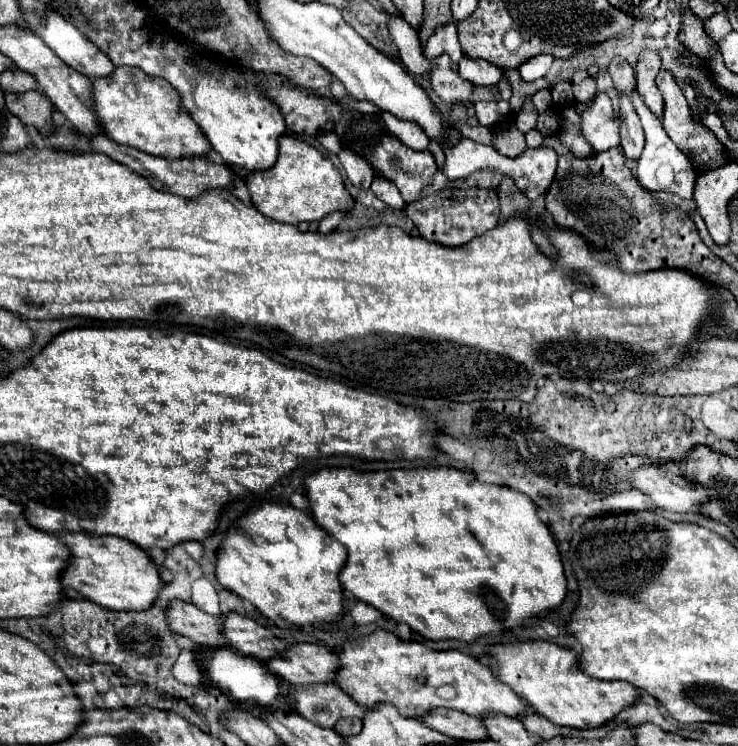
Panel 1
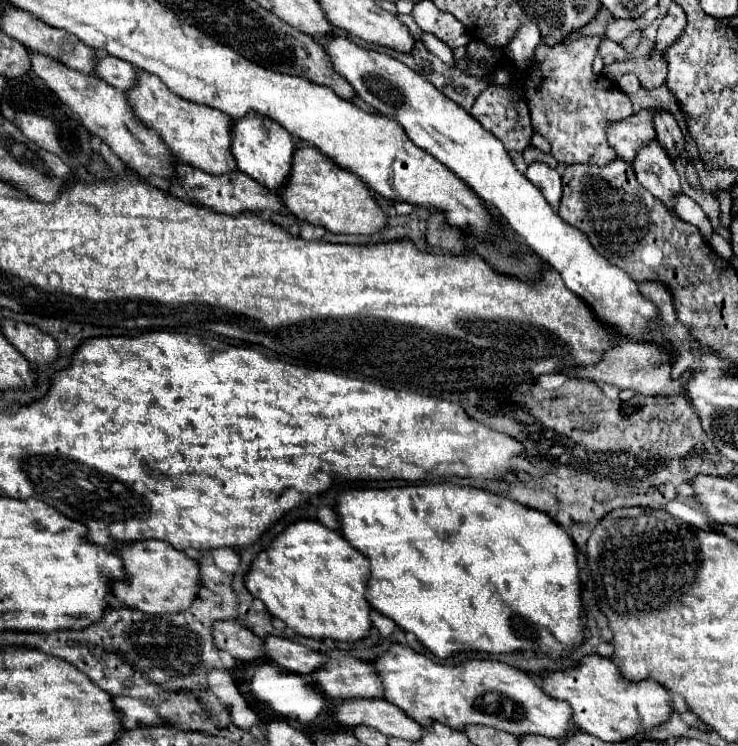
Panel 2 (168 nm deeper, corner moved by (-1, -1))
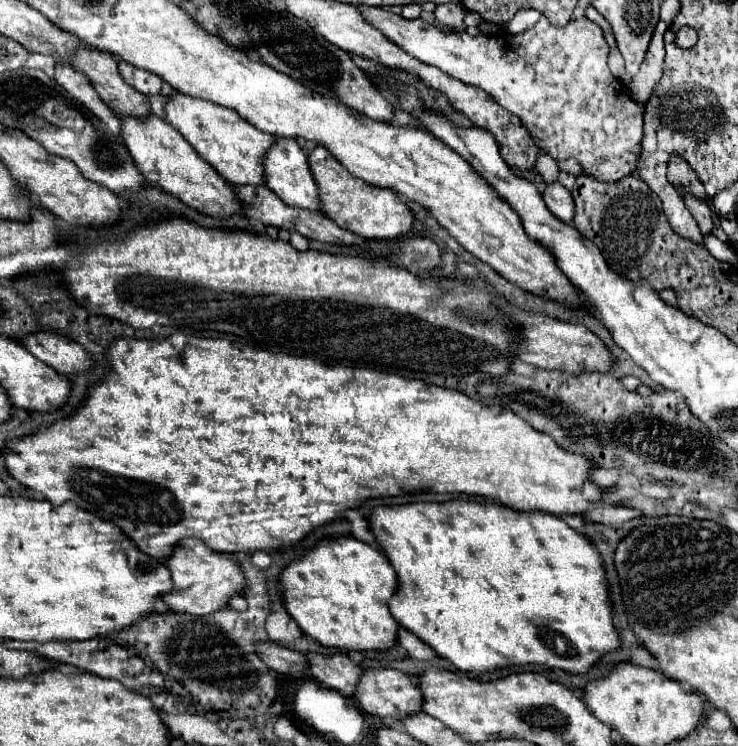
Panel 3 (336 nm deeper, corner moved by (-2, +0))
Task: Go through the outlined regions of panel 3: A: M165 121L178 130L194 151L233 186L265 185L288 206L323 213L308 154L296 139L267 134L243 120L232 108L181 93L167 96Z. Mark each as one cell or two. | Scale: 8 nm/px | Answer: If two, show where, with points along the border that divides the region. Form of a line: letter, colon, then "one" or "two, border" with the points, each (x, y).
A: two, border (277, 137), (263, 157), (265, 184)

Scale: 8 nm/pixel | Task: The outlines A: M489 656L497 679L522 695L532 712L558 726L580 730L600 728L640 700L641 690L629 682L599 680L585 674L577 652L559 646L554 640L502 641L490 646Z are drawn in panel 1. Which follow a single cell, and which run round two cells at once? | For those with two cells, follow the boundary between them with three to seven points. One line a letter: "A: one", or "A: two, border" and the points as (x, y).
A: one

